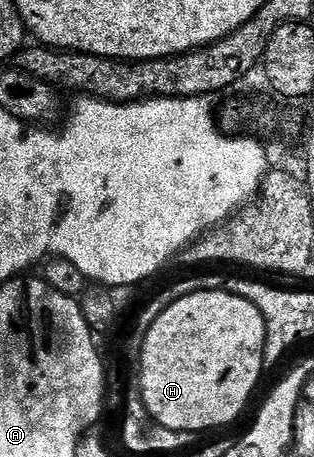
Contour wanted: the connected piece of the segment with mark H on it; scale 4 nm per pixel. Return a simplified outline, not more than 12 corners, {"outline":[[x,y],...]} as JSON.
{"outline":[[230,292],[167,306],[141,344],[142,400],[204,434],[266,371],[259,306]]}

